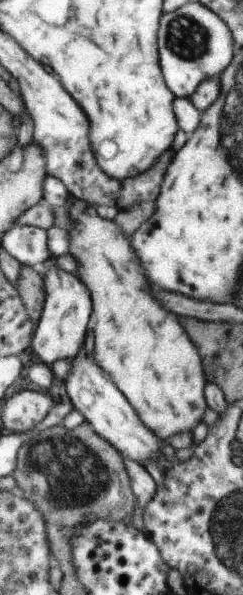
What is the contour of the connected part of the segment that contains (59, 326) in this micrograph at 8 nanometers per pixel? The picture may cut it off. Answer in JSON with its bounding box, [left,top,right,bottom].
[31,257,95,364]

